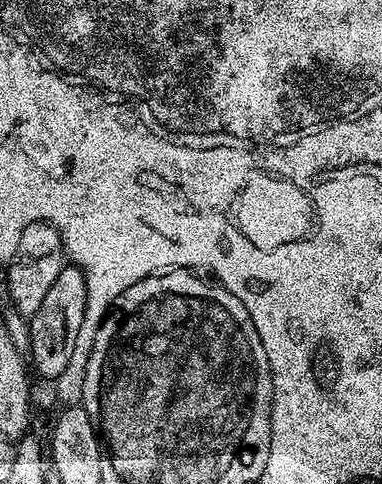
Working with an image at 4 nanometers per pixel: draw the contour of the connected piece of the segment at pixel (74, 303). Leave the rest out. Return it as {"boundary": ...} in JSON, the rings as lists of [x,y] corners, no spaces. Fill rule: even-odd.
{"boundary":[[[63,266],[56,282],[48,289],[40,310],[29,317],[30,322],[30,350],[29,363],[50,382],[57,381],[60,374],[64,374],[64,366],[68,366],[68,358],[72,358],[72,346],[76,342],[76,334],[80,330],[80,322],[84,322],[84,310],[86,309],[86,279],[78,268]]]}

